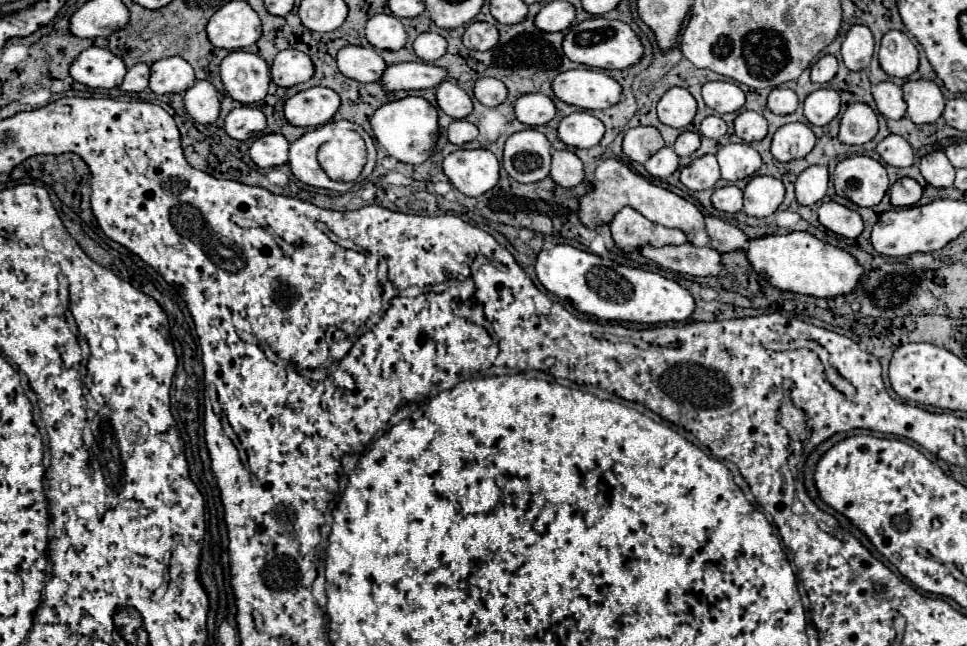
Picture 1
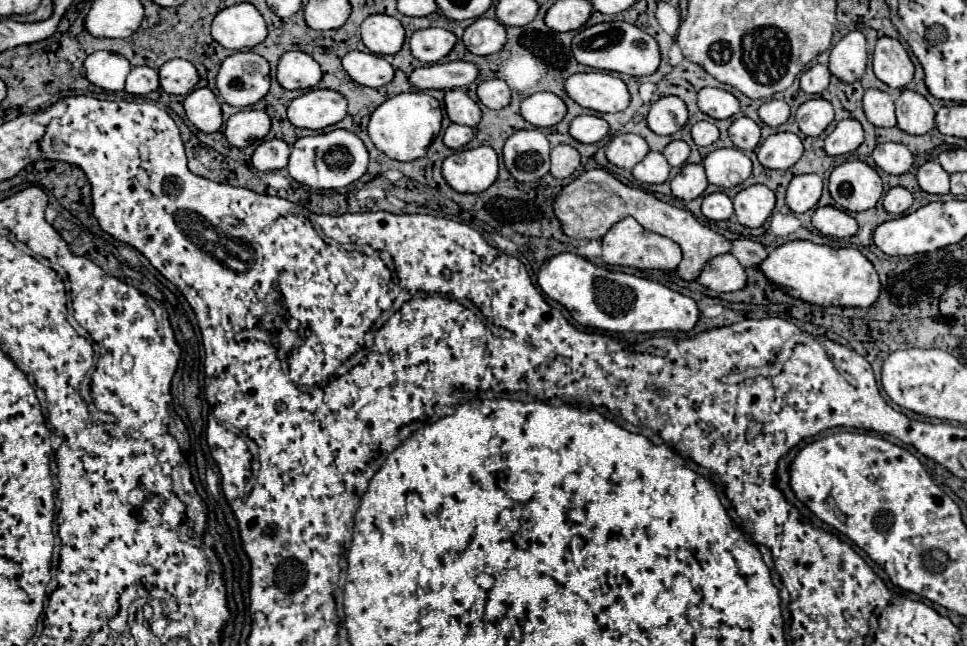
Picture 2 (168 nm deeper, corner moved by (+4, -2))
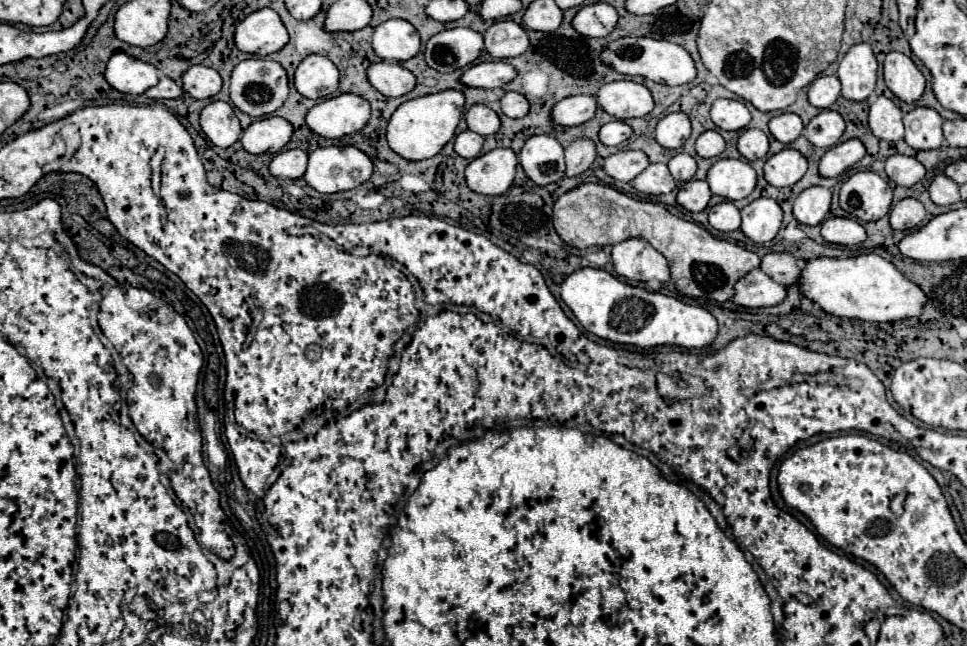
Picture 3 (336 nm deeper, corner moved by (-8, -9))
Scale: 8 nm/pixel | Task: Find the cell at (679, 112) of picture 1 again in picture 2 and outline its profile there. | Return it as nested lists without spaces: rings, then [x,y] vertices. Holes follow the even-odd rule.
[[[662,96],[648,112],[648,126],[656,134],[676,134],[686,120],[688,110],[678,96]]]

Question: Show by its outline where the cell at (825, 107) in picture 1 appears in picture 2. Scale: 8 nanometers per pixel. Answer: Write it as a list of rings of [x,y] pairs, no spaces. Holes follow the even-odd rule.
[[[810,98],[796,110],[796,122],[806,136],[820,136],[834,120],[834,108],[824,98]]]

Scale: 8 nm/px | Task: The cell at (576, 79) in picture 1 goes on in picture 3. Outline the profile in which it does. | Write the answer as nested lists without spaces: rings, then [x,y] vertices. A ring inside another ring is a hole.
[[[636,81],[608,83],[596,95],[600,107],[618,119],[644,117],[654,109],[654,99],[650,89]]]

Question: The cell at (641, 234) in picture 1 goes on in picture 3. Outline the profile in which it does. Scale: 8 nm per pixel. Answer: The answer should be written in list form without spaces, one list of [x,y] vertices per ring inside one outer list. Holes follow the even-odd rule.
[[[626,239],[612,247],[612,265],[620,277],[630,281],[670,281],[666,257],[658,253],[646,239]]]

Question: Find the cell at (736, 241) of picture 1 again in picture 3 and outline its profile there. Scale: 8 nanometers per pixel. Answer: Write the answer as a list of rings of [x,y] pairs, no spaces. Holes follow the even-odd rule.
[[[768,253],[762,257],[760,269],[784,287],[792,287],[800,281],[800,271],[804,269],[804,265],[806,261],[796,259],[790,253]]]

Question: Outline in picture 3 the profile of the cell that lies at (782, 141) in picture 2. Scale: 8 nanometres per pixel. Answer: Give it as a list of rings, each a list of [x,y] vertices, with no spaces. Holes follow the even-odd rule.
[[[784,149],[772,157],[768,157],[764,165],[764,179],[772,187],[792,187],[806,173],[806,159],[794,151]]]

